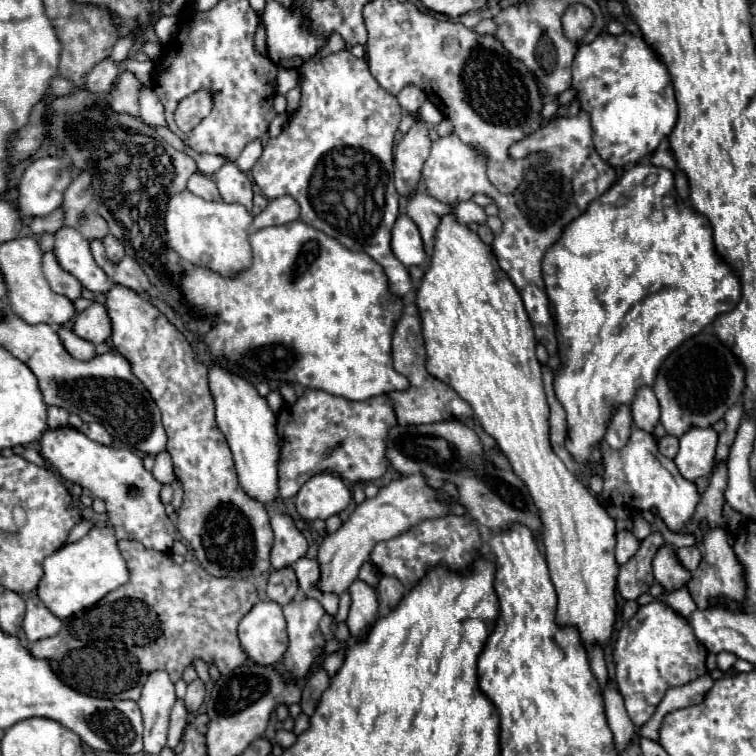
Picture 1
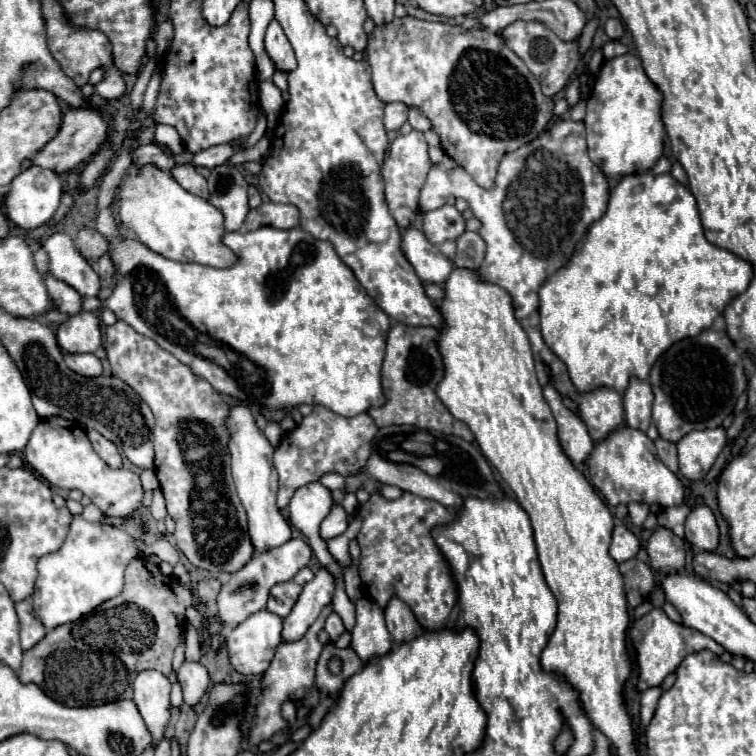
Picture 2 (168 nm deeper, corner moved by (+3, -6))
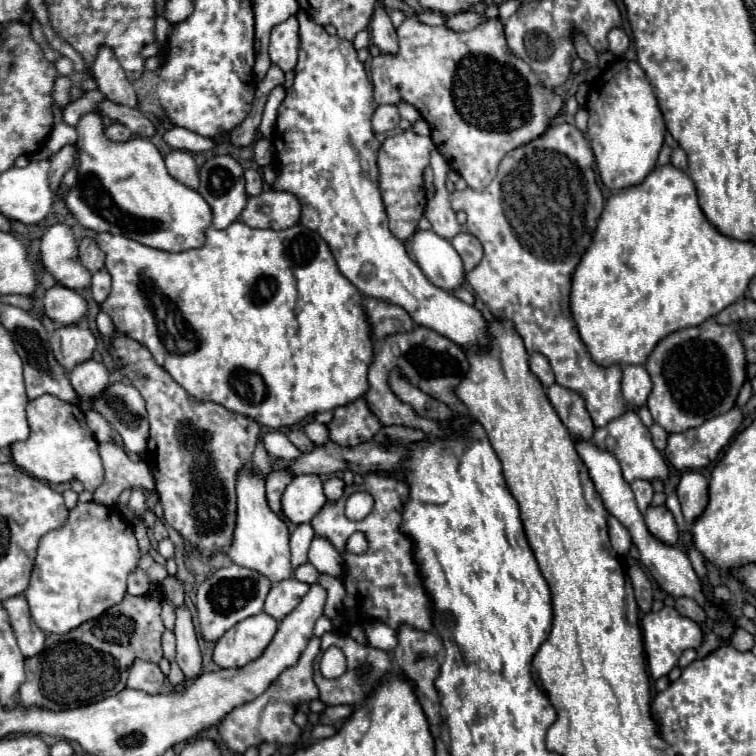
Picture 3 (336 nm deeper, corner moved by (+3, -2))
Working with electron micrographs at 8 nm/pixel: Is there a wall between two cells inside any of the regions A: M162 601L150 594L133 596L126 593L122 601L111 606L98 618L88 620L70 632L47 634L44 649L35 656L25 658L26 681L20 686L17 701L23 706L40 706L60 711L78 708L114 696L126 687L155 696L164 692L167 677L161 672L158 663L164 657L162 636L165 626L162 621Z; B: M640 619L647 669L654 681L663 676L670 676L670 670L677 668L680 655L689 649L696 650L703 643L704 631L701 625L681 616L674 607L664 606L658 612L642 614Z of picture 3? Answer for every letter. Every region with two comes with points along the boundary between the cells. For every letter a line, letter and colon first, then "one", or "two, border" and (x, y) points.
A: two, border (157, 665), (152, 661), (138, 658), (128, 670), (127, 686)
B: one

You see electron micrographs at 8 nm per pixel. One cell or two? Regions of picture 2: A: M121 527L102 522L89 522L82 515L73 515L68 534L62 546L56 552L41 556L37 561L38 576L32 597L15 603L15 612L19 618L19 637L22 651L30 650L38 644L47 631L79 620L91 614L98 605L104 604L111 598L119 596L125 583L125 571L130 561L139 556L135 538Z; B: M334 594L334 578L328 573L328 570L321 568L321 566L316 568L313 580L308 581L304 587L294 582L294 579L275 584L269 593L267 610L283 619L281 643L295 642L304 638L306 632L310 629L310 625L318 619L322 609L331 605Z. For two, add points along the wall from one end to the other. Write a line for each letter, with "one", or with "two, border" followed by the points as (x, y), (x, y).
A: two, border (30, 598), (33, 614), (47, 630)
B: two, border (302, 586), (297, 600), (283, 619)

